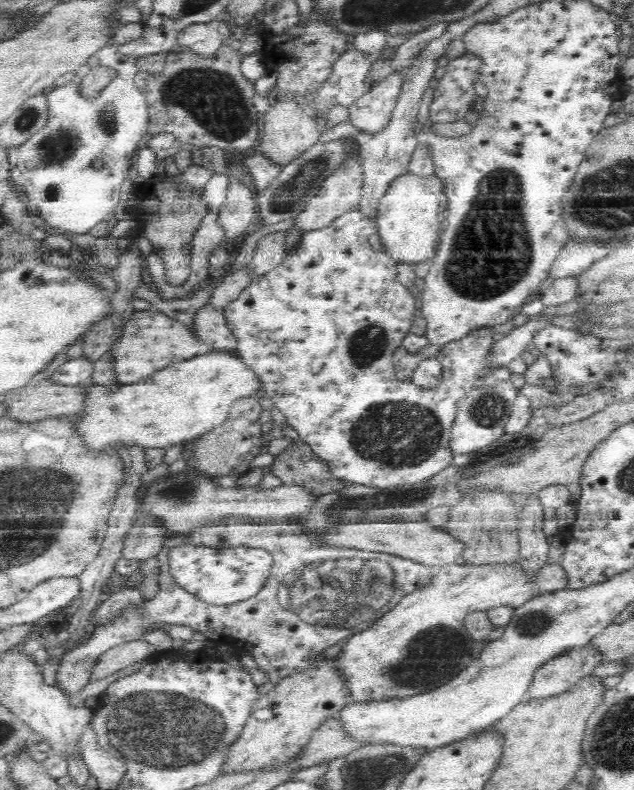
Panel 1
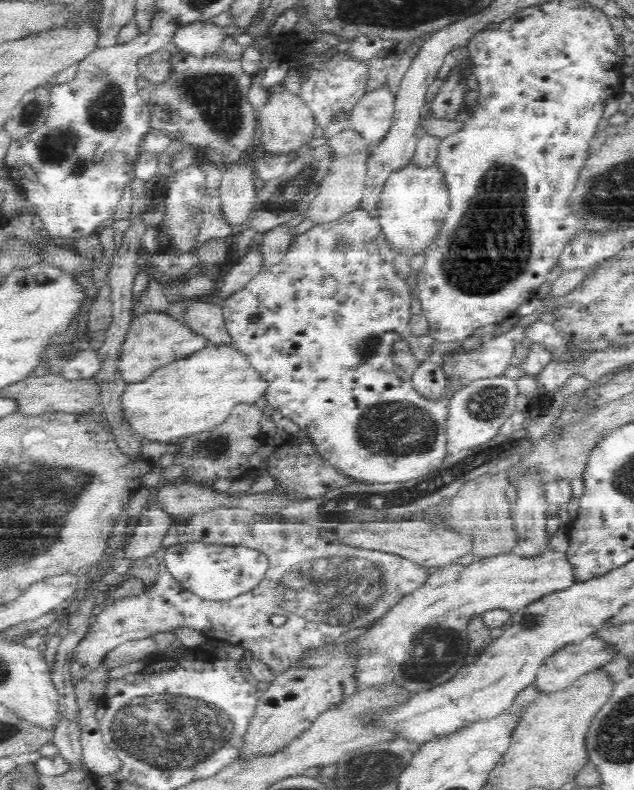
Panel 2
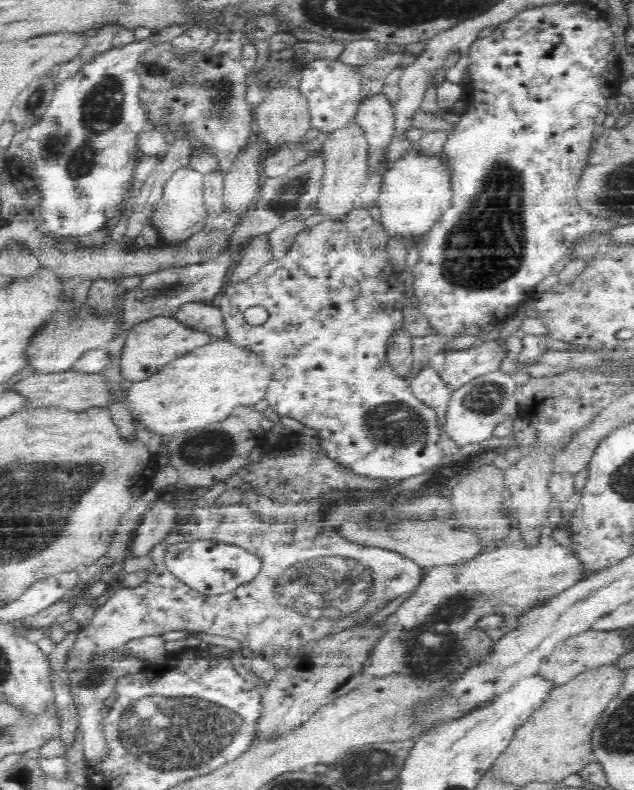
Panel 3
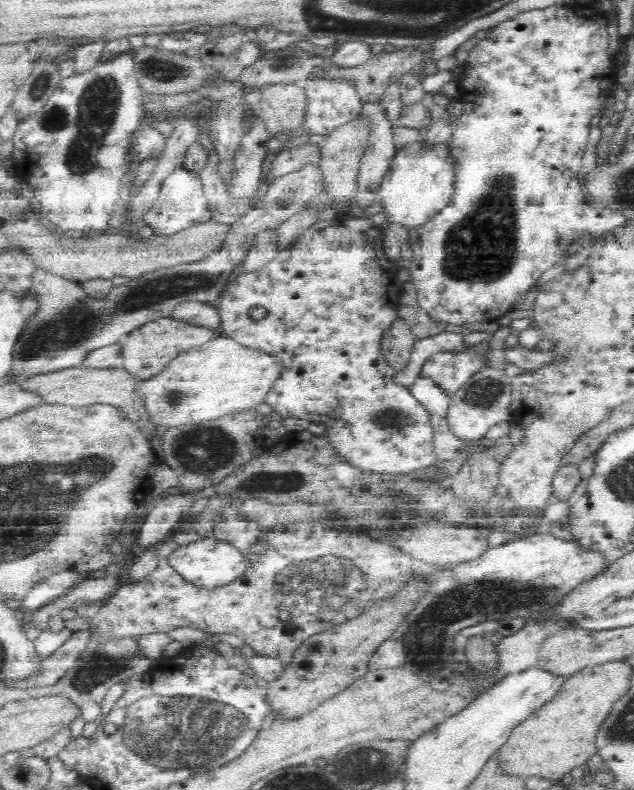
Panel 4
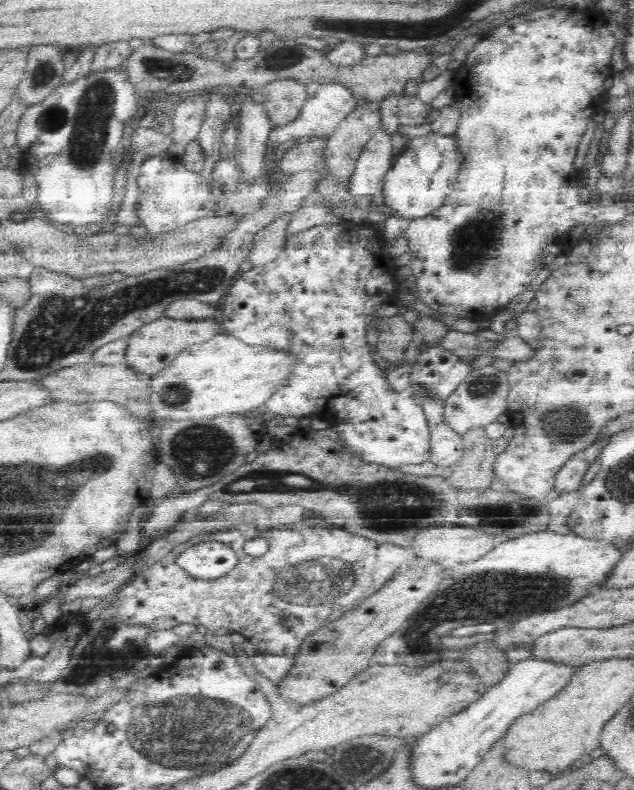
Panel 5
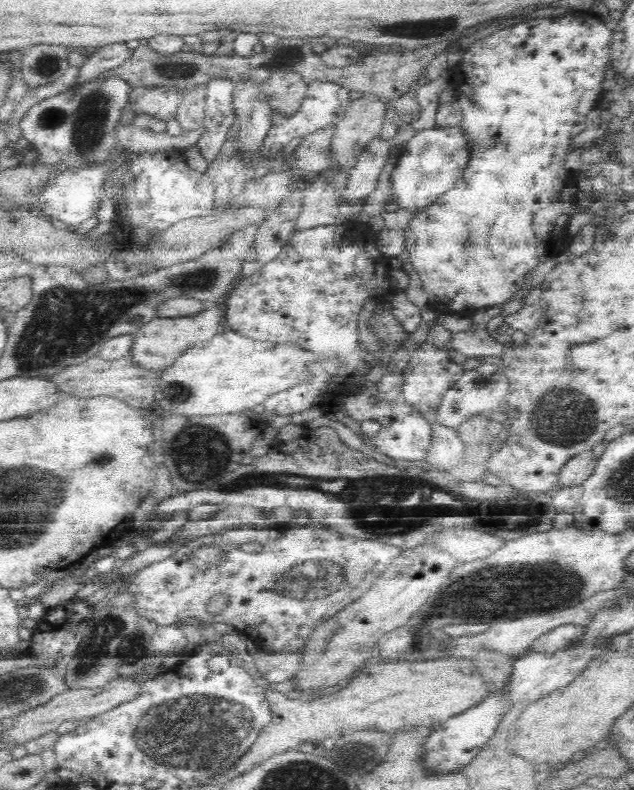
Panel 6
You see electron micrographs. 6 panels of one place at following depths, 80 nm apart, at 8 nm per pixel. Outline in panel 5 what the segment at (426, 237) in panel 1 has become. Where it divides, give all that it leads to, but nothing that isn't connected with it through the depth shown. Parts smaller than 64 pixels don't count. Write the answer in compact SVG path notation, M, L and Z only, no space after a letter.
M431 130L426 136L410 139L394 159L383 181L385 209L412 220L439 208L444 198L454 191L458 174L465 163L465 154L461 152L461 142L456 133Z

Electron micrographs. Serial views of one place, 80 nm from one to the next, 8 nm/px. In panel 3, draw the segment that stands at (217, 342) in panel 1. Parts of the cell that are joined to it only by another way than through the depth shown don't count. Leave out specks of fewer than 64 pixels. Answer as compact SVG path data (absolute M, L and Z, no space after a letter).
M198 301L182 304L173 316L186 326L209 332L214 338L227 337L220 309L207 302Z

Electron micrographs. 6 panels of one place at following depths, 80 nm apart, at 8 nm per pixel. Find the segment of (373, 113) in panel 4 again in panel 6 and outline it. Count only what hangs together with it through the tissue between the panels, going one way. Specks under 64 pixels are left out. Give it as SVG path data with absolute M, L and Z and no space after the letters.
M386 141L370 142L357 159L357 164L348 171L347 184L341 201L347 206L365 204L364 200L377 188L380 173L386 166L389 144Z

